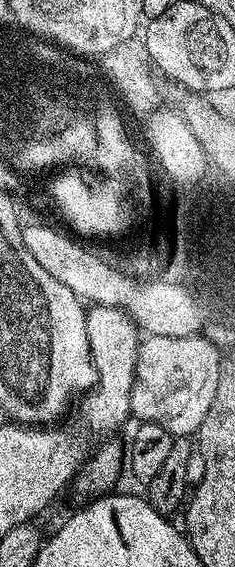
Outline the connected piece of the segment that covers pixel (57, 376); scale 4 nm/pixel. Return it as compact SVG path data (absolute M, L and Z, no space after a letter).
M25 247L23 256L29 260L31 268L31 280L35 280L35 290L39 292L43 306L45 306L45 332L47 332L47 366L45 366L45 384L43 384L43 398L45 398L45 410L41 412L55 412L62 419L68 413L65 402L73 402L76 397L75 390L86 392L95 385L95 365L91 359L89 348L89 336L87 335L87 310L69 288L55 280L53 276L45 272L40 264L34 260L29 249Z

